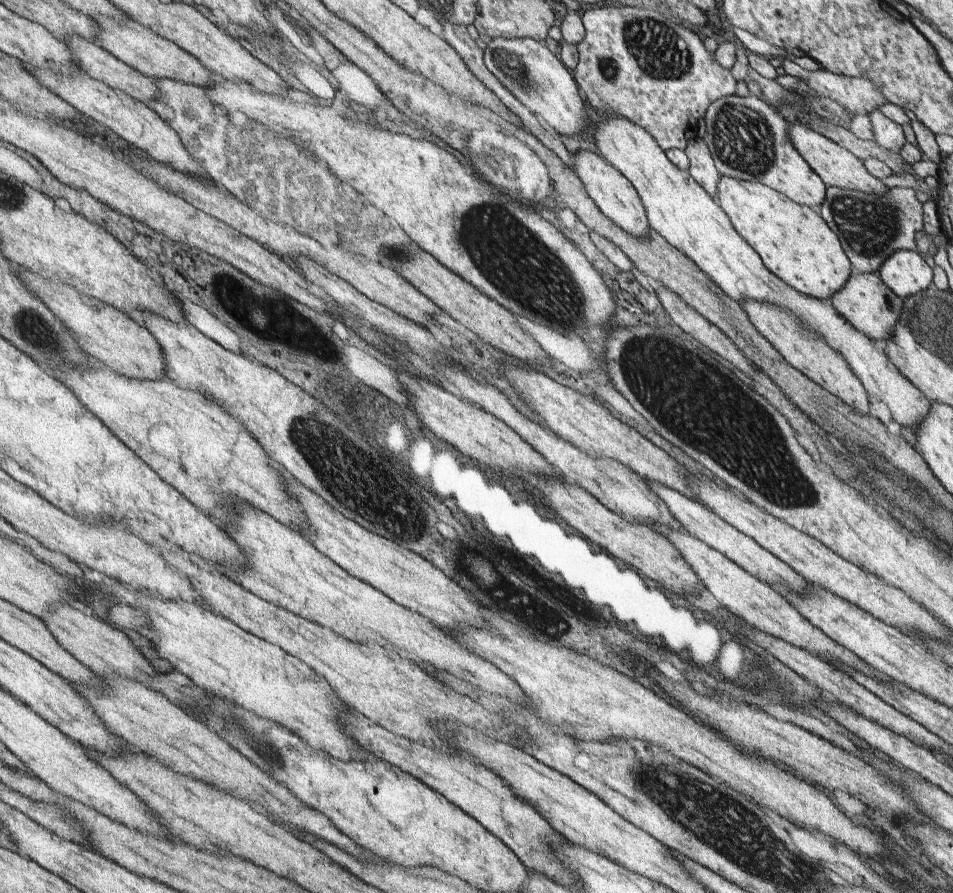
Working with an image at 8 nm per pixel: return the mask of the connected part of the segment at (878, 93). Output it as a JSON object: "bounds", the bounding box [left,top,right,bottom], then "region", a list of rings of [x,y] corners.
{"bounds":[781,58,889,115],"region":[[[781,58],[787,74],[798,76],[818,96],[835,100],[841,107],[855,115],[870,115],[871,112],[889,102],[884,93],[868,80],[868,77],[839,75],[824,68],[807,71],[790,58]]]}

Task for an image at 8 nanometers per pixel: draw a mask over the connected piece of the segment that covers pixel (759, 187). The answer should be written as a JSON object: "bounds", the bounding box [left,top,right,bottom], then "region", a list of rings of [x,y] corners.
{"bounds":[715,176,854,298],"region":[[[722,176],[715,198],[739,235],[780,280],[803,295],[831,298],[854,271],[836,233],[817,210],[797,203],[784,193],[759,182]]]}

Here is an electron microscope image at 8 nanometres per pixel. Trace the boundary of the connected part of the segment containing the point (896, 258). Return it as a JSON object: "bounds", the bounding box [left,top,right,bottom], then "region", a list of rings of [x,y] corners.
{"bounds":[878,250,933,299],"region":[[[901,250],[880,265],[878,275],[888,288],[905,299],[933,286],[932,265],[918,250]]]}

